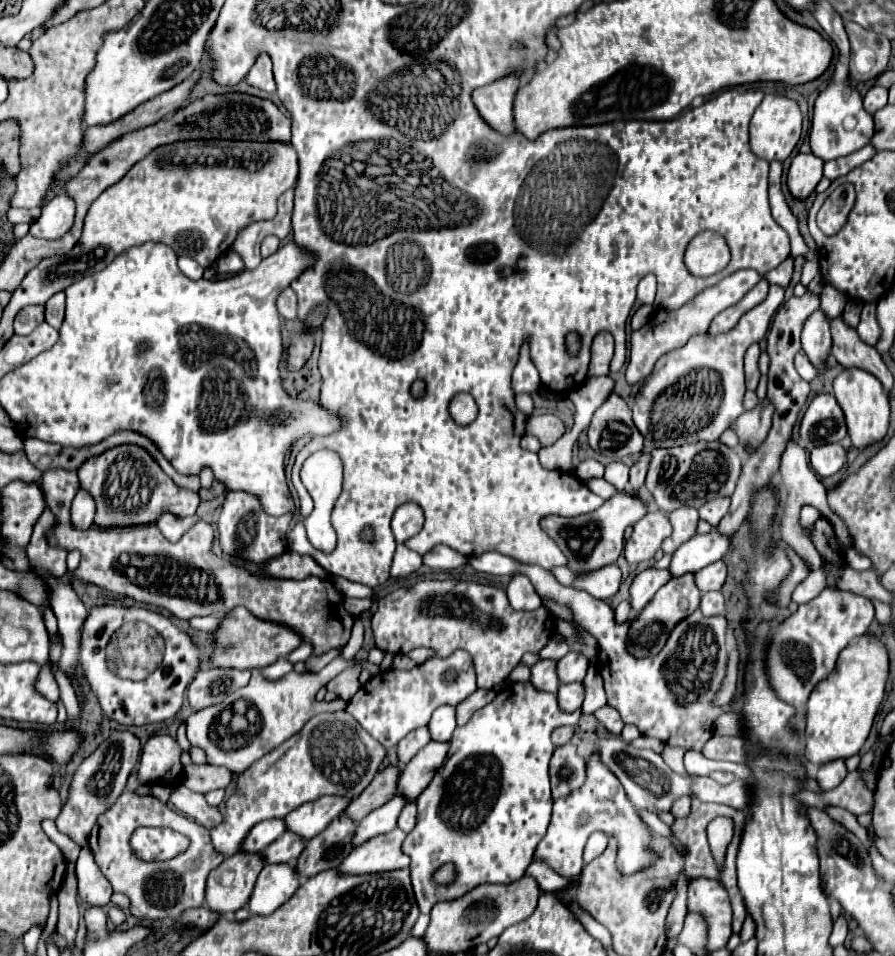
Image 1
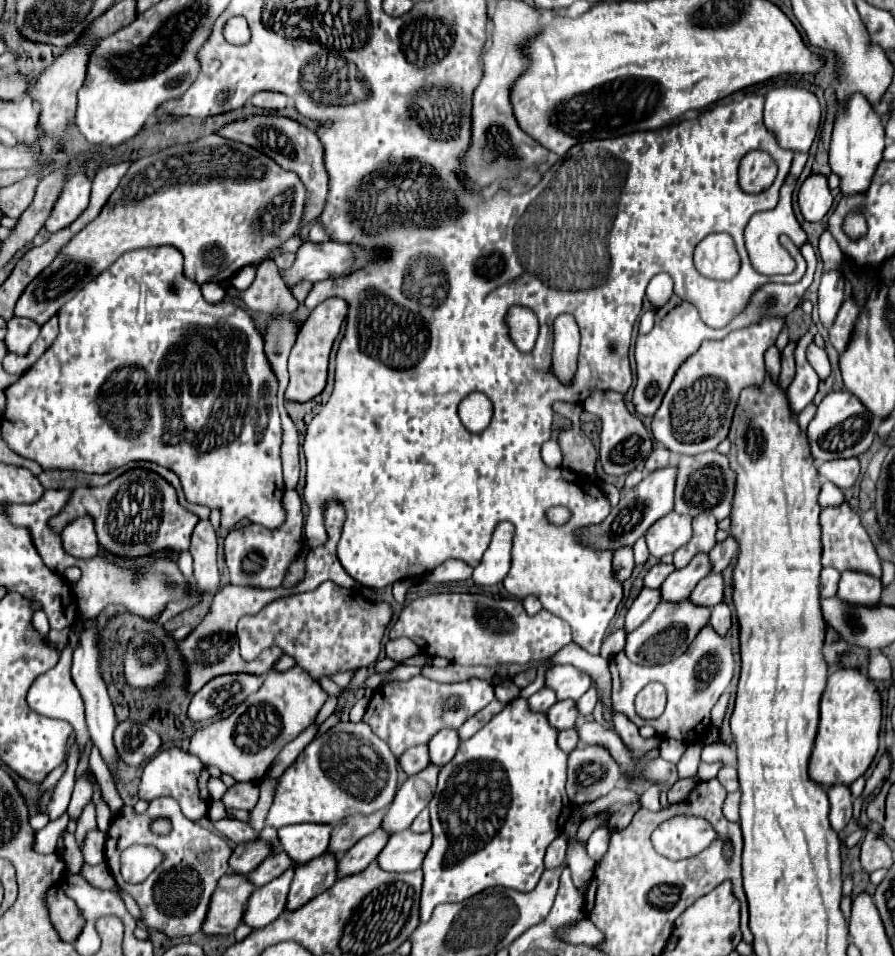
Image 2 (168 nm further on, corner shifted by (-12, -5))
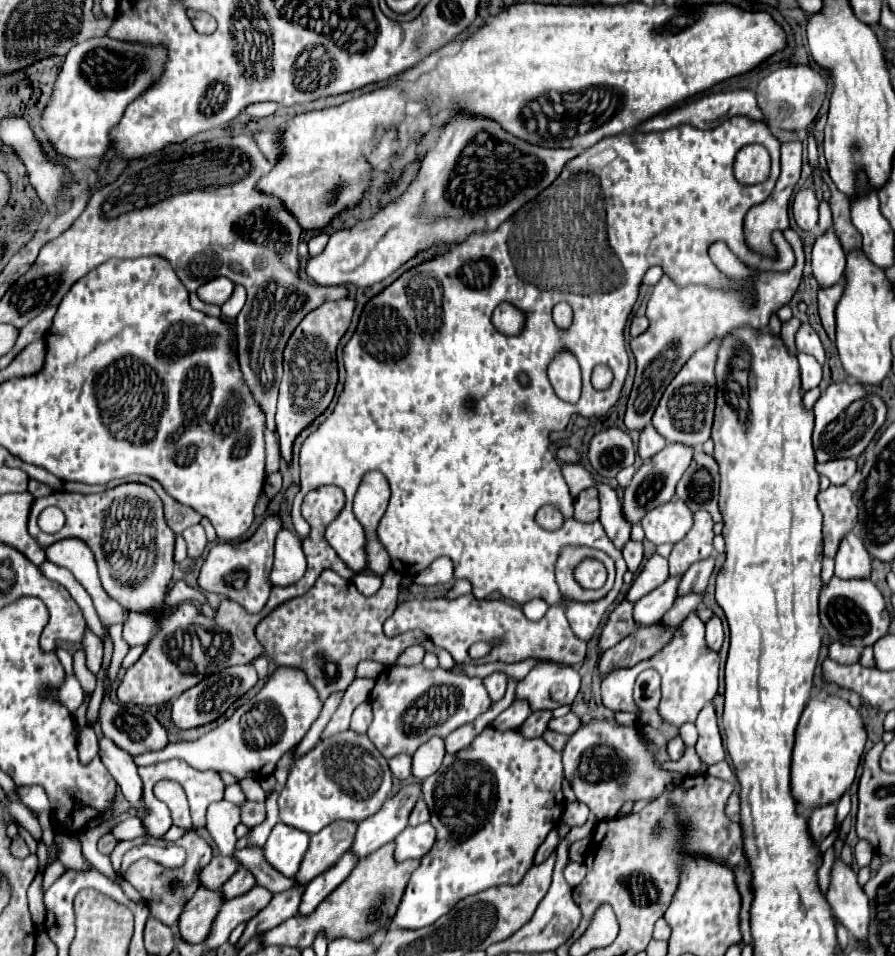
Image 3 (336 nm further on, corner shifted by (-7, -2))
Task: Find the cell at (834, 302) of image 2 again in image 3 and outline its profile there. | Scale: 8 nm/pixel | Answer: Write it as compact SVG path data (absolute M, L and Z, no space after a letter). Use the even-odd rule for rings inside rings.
M830 228L816 238L812 248L814 278L822 288L832 286L842 278L844 266L846 266L846 252L836 232Z

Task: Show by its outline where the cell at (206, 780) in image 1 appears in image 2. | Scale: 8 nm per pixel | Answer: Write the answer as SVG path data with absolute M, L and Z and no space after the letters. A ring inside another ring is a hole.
M243 781L231 785L223 795L223 805L231 809L245 809L251 811L259 799L259 785L253 781Z

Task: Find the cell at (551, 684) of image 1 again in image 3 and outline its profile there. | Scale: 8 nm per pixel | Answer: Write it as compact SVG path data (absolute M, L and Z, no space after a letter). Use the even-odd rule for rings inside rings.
M514 700L510 708L506 708L494 722L492 722L492 728L500 730L500 732L506 732L506 730L516 730L528 716L530 716L530 708L528 704L524 704L522 700Z

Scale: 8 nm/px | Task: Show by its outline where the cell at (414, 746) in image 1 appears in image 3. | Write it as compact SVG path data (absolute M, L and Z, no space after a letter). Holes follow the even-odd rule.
M404 754L394 756L394 758L388 760L388 764L390 764L392 774L394 774L398 780L408 780L408 778L410 778L410 766L412 766L412 758L410 758L410 756L404 756Z

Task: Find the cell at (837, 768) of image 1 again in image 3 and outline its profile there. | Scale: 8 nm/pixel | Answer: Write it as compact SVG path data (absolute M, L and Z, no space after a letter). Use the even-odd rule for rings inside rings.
M828 804L824 808L816 808L808 816L808 834L816 846L834 830L834 818L836 818L834 804Z

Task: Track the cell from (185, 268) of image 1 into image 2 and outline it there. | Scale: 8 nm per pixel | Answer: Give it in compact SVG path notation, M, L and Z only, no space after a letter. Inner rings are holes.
M213 281L203 283L203 285L201 285L201 293L203 293L205 299L211 301L211 303L217 303L217 301L221 301L221 299L225 297L225 289L223 289L219 283L213 283Z

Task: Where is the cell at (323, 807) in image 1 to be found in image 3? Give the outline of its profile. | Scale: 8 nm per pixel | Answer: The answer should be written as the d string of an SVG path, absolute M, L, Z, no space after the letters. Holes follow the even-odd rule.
M278 822L264 844L264 858L280 874L294 878L296 868L300 868L300 860L308 850L308 840L310 836L304 836L304 832L296 832L296 828Z

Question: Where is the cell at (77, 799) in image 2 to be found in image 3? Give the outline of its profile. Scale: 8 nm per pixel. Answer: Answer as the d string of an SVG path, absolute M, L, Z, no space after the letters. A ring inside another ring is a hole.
M84 726L80 730L78 748L80 748L80 760L84 760L84 762L92 760L98 754L98 738L96 738L96 732L90 726Z

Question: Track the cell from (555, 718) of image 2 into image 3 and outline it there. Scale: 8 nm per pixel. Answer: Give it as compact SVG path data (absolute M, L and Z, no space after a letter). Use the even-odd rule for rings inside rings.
M532 712L524 724L518 728L518 732L524 736L524 738L540 738L546 730L546 724L548 720L552 718L552 712Z

